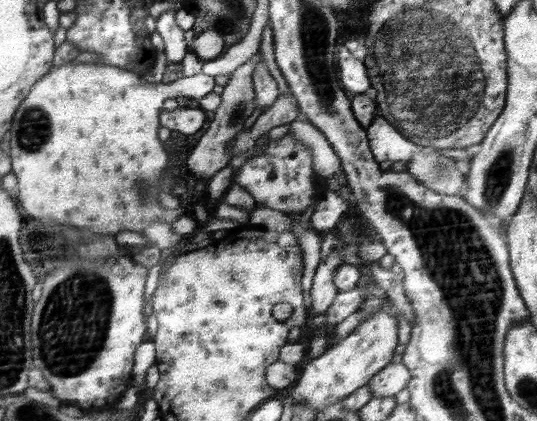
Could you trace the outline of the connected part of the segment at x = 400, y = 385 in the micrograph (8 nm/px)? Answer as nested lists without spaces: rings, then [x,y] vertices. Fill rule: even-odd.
[[[402,362],[387,365],[382,371],[376,373],[369,383],[372,397],[395,396],[407,387],[410,379],[411,372],[407,365],[404,365]]]

